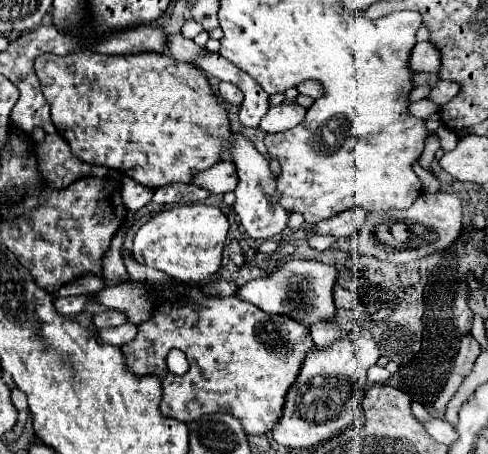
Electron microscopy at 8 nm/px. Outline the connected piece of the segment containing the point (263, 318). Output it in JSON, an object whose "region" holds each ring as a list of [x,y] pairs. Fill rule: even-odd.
{"region":[[[171,283],[169,287],[155,287],[153,291],[157,295],[159,307],[155,309],[151,321],[139,325],[137,337],[125,343],[121,351],[125,355],[125,363],[133,373],[153,373],[161,377],[163,415],[179,419],[183,423],[191,423],[207,413],[231,413],[241,421],[247,435],[267,435],[279,421],[279,415],[283,415],[283,399],[287,397],[291,383],[295,383],[307,351],[315,349],[309,327],[285,315],[269,315],[259,307],[241,301],[237,295],[225,299],[207,297],[199,291],[197,285]],[[171,347],[177,347],[187,355],[189,371],[183,377],[171,375],[167,371],[165,359]]]}

